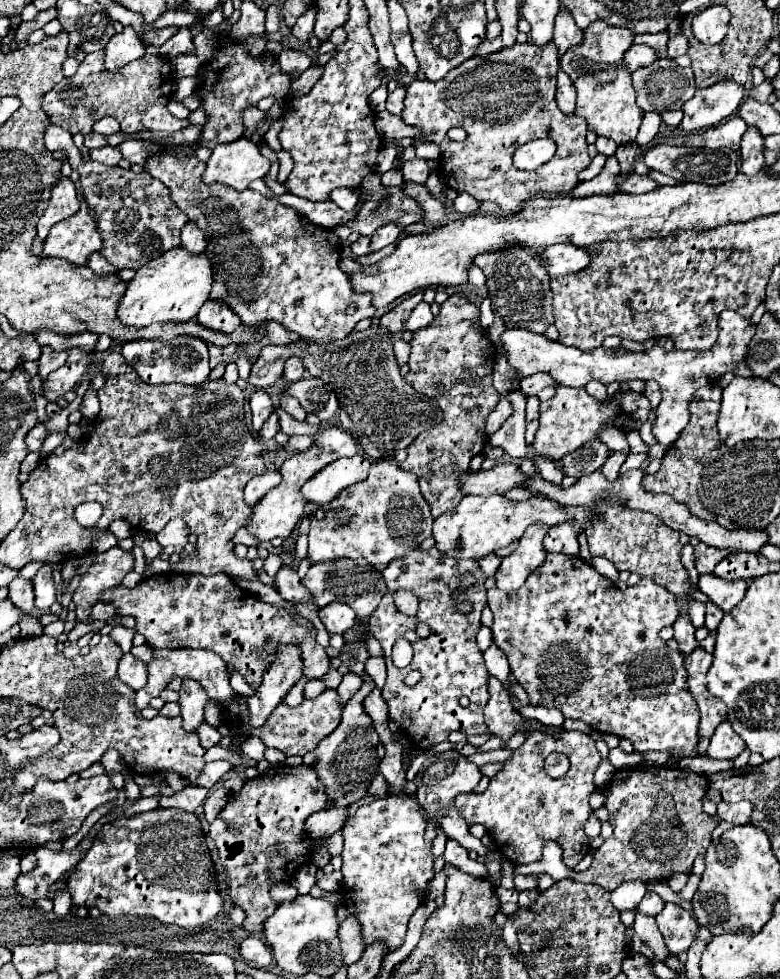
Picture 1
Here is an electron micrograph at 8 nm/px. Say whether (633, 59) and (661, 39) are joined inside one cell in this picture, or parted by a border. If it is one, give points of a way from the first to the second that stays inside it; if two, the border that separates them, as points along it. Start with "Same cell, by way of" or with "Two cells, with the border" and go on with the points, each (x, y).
Two cells, with the border (633, 43), (650, 46), (650, 48), (653, 48), (656, 51), (656, 54), (659, 56), (659, 59)

